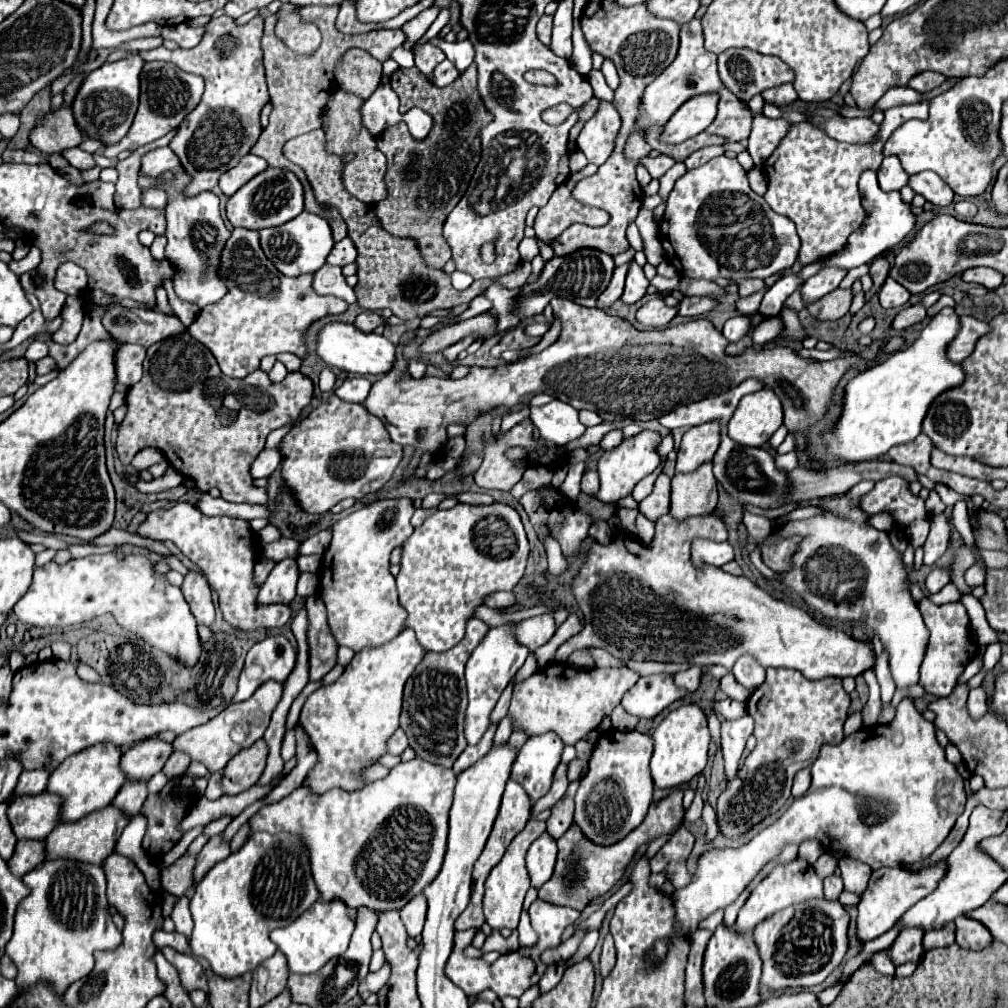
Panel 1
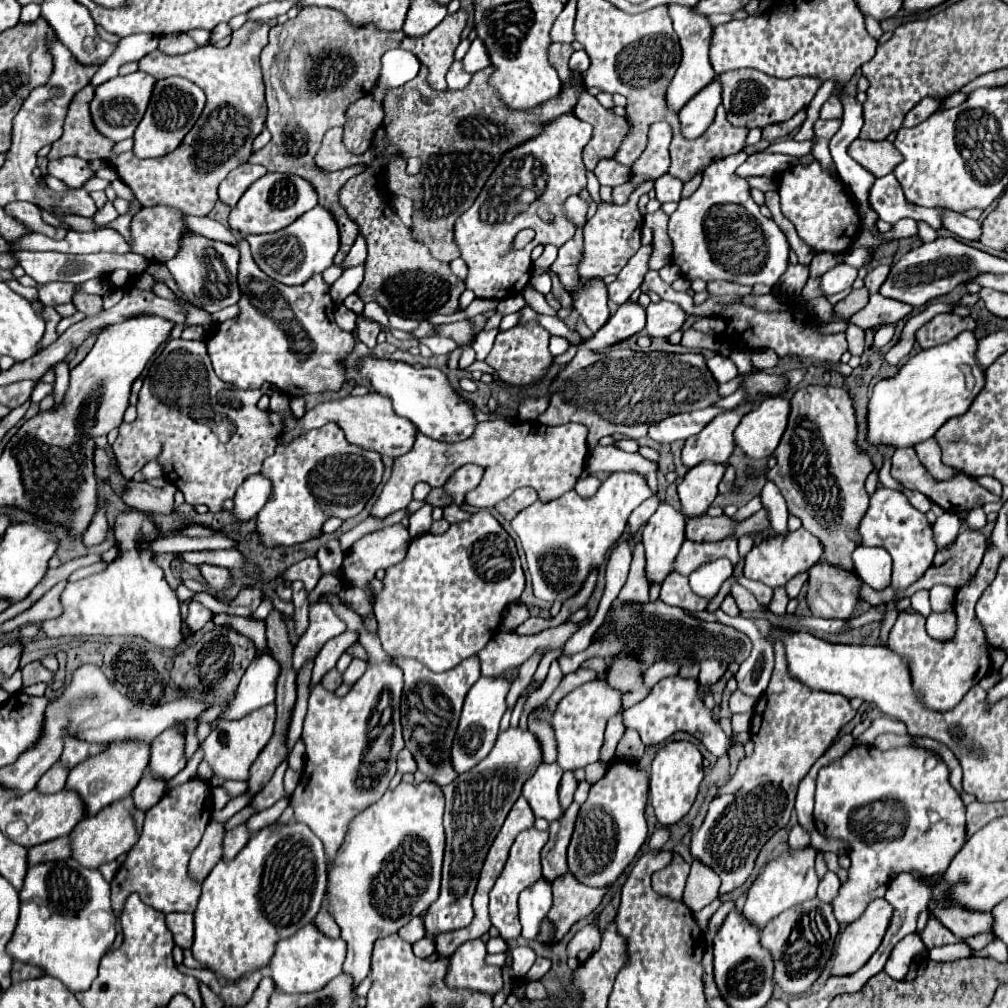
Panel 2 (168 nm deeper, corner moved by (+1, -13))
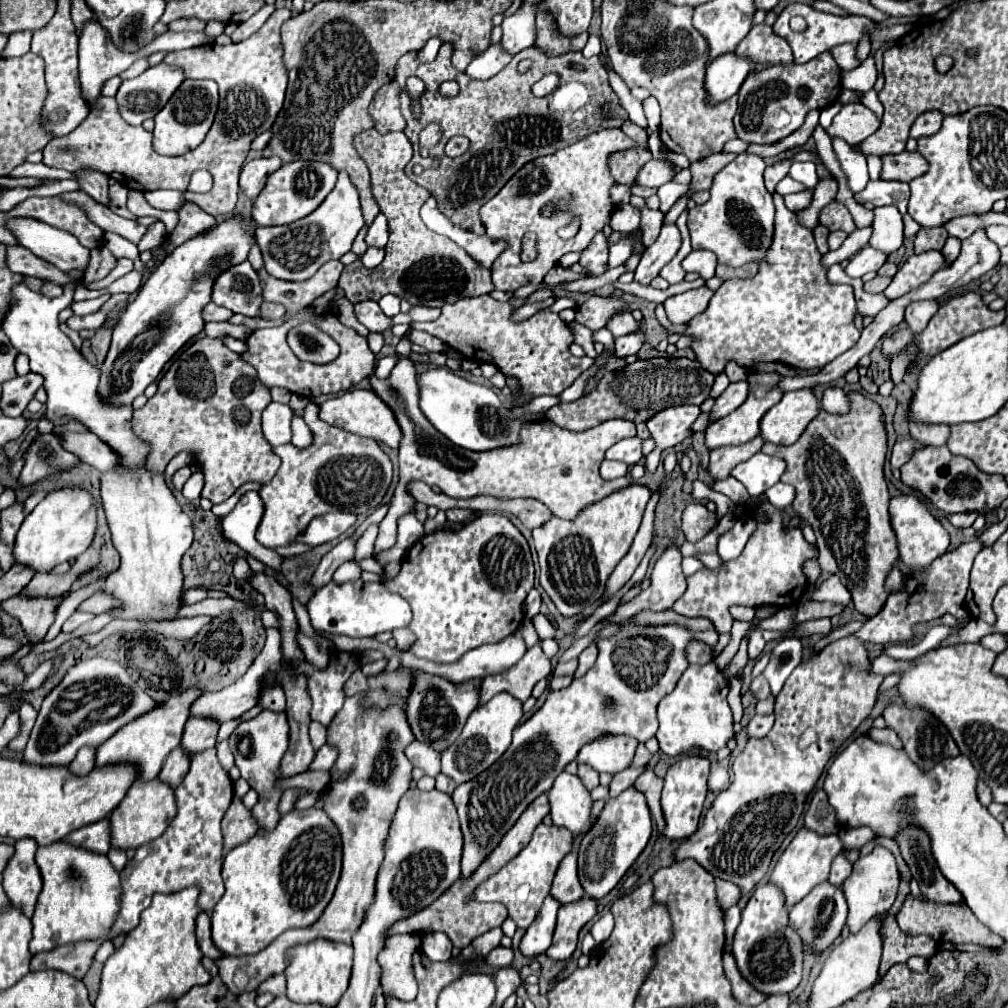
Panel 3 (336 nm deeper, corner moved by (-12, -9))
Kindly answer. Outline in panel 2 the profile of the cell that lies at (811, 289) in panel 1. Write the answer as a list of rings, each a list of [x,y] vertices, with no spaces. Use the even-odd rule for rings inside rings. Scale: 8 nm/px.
[[[839,263],[821,277],[821,289],[825,291],[825,295],[833,295],[851,287],[855,279],[857,279],[857,269],[847,263]]]

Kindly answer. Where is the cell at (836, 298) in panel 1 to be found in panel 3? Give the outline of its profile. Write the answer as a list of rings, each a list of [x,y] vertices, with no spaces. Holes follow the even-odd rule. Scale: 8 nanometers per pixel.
[[[874,277],[872,281],[864,283],[864,291],[868,291],[868,293],[882,293],[890,285],[890,281],[892,279],[888,279],[888,277]]]

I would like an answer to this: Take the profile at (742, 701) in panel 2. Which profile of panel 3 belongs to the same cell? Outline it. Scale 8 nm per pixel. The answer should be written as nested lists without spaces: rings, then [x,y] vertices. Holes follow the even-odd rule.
[[[760,675],[760,677],[756,677],[754,681],[752,681],[752,687],[750,687],[750,691],[754,693],[754,697],[758,699],[758,701],[764,701],[768,695],[772,697],[772,693],[770,693],[770,687],[768,687],[768,681]]]

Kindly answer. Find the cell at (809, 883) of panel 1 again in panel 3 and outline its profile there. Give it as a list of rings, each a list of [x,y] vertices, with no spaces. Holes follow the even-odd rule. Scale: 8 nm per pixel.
[[[800,829],[796,833],[796,837],[784,849],[770,875],[770,883],[774,883],[784,893],[788,909],[792,909],[802,897],[806,897],[806,893],[810,893],[818,883],[828,881],[830,865],[840,851],[842,851],[842,843],[836,835],[816,835],[814,831],[808,829]]]

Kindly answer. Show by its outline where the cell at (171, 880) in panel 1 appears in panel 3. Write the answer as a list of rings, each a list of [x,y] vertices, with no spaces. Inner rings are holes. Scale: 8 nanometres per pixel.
[[[234,797],[230,809],[226,811],[226,815],[222,819],[222,835],[224,835],[224,853],[222,855],[228,855],[230,849],[252,839],[252,835],[256,835],[256,829],[258,827],[256,827],[252,813],[242,805],[242,799]]]

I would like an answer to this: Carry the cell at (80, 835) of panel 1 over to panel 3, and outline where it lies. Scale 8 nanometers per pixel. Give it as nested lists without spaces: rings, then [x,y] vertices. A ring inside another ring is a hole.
[[[154,779],[154,781],[136,781],[130,791],[126,793],[126,799],[122,799],[122,803],[110,813],[110,843],[114,849],[136,849],[142,843],[150,843],[156,837],[160,837],[164,833],[164,829],[168,827],[170,819],[176,815],[174,813],[174,791]]]

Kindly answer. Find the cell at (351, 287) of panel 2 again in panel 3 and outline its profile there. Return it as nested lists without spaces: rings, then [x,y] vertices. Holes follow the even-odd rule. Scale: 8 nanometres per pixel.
[[[368,249],[364,255],[362,255],[362,263],[366,269],[374,269],[382,263],[384,259],[384,249]]]

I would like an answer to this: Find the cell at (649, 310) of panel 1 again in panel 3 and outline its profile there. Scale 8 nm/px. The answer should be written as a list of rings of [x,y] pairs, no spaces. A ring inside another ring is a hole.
[[[700,287],[700,289],[686,291],[682,295],[668,297],[664,301],[668,321],[672,325],[688,323],[692,317],[696,317],[698,313],[702,313],[708,307],[708,301],[710,301],[712,295],[714,295],[714,291],[710,291],[708,287]]]

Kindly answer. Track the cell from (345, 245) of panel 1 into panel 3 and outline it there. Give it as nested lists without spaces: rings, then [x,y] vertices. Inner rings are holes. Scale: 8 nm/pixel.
[[[380,213],[368,229],[366,243],[368,243],[368,247],[382,249],[382,247],[386,247],[386,241],[388,241],[388,225],[386,225],[386,217]]]

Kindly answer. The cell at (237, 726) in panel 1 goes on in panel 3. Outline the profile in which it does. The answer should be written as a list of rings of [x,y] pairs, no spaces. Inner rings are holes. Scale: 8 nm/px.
[[[260,711],[254,719],[242,721],[232,735],[228,737],[230,743],[230,751],[236,759],[236,767],[240,769],[242,777],[250,783],[252,789],[258,791],[260,801],[258,805],[252,809],[252,815],[256,817],[258,829],[262,831],[272,831],[280,819],[276,805],[280,799],[280,791],[274,789],[274,781],[278,779],[278,765],[280,759],[284,755],[284,751],[288,749],[288,721],[286,721],[286,713],[278,713],[278,711]]]

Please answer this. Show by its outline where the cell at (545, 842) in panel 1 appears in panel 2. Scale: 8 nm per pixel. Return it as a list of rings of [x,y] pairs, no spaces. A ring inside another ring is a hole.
[[[539,879],[533,887],[525,889],[519,895],[519,919],[523,925],[521,937],[537,939],[543,919],[551,907],[551,885],[545,879]]]

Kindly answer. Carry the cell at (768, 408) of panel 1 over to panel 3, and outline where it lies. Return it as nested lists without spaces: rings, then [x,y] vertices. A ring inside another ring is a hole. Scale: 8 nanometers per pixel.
[[[810,389],[784,393],[760,421],[760,437],[774,445],[792,445],[818,413],[818,399]]]

